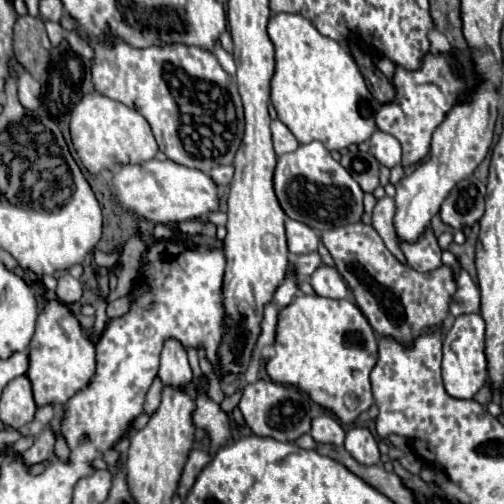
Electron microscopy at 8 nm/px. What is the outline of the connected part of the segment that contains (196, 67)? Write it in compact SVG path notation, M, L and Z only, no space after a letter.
M90 40L90 46L96 52L92 64L92 80L96 92L130 108L136 108L148 120L160 150L170 160L188 168L198 168L202 172L210 172L212 168L222 164L232 164L244 134L244 112L236 80L222 70L214 54L182 44L136 50L124 42L116 42L114 48L108 48L98 40Z

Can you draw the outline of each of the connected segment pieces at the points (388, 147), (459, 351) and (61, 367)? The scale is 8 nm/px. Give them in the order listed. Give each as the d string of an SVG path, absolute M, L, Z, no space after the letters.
M376 130L370 138L370 150L376 156L376 160L386 168L392 168L392 166L400 164L402 148L400 148L398 140L392 134Z
M462 314L454 318L450 330L444 336L442 350L442 380L444 388L454 398L474 398L474 394L488 380L488 360L486 360L486 330L480 314Z
M50 300L38 316L36 332L28 348L28 358L30 368L26 376L32 382L34 402L40 408L46 404L66 404L78 390L82 390L90 382L96 370L94 344L82 332L78 320L70 314L70 310L56 300Z

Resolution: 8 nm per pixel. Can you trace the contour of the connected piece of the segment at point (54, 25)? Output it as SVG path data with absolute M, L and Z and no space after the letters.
M46 22L46 32L50 36L52 46L58 46L64 40L64 28L58 22Z

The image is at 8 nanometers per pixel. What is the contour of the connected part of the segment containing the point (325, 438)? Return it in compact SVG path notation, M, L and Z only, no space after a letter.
M322 414L318 418L312 420L312 438L320 444L334 444L334 446L342 446L346 432L340 426L338 420L334 420L330 414Z

